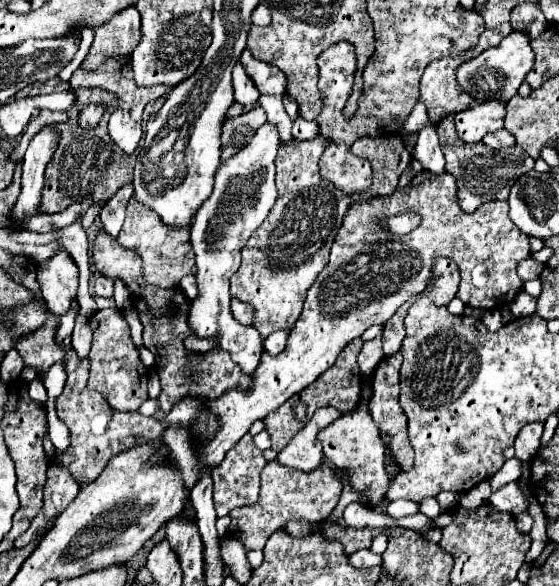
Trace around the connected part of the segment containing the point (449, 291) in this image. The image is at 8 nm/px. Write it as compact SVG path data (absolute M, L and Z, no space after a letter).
M436 258L436 262L432 262L432 280L420 296L430 298L438 306L446 306L456 296L458 284L460 284L458 266L448 258Z

